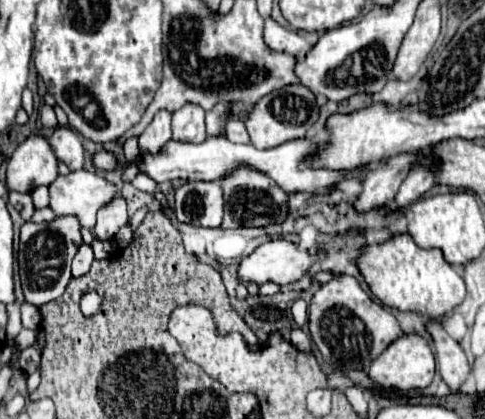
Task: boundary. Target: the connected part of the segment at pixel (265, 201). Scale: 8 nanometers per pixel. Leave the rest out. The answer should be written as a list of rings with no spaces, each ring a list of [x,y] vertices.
[[[240,167],[234,171],[230,177],[222,179],[222,189],[224,189],[224,229],[236,229],[236,227],[266,227],[270,223],[284,221],[288,217],[288,195],[270,181],[264,173],[258,173],[254,169]]]

